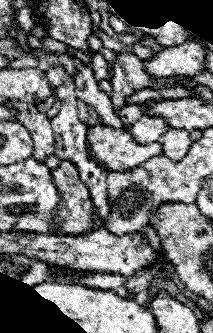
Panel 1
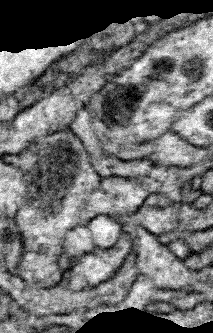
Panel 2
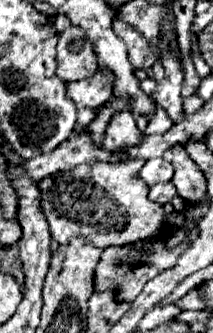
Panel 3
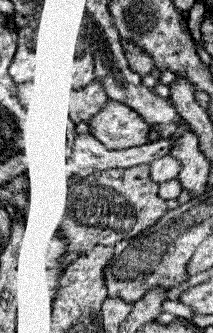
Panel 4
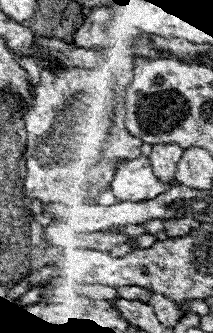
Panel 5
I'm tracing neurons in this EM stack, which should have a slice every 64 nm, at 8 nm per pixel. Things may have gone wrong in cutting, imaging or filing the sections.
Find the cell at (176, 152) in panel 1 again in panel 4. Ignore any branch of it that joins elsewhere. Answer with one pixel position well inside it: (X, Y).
(169, 190)

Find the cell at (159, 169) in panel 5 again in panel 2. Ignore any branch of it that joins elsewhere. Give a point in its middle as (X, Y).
(170, 151)

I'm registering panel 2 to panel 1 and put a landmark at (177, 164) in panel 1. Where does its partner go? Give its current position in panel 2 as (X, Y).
(54, 231)

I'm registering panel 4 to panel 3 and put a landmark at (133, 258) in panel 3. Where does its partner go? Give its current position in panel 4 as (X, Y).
(138, 257)

